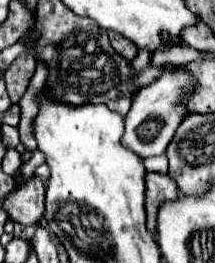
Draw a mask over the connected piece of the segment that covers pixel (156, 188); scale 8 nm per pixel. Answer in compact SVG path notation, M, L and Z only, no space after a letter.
M145 173L145 209L147 209L147 229L155 233L157 205L165 199L177 197L177 185L169 175L163 173Z

